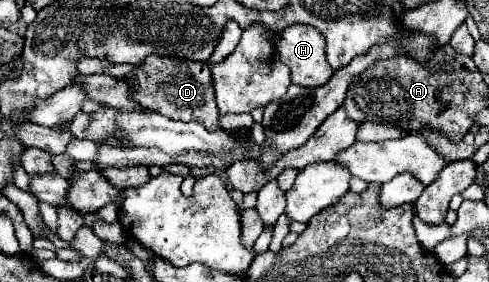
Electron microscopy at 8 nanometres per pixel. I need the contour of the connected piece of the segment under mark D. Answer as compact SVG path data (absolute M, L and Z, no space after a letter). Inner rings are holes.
M150 53L144 59L144 63L136 65L130 71L130 75L124 77L124 81L128 85L132 85L132 99L138 105L142 105L144 109L156 111L156 113L170 117L170 119L198 121L198 123L204 123L204 127L208 127L210 131L220 129L218 127L220 113L216 107L210 63Z

